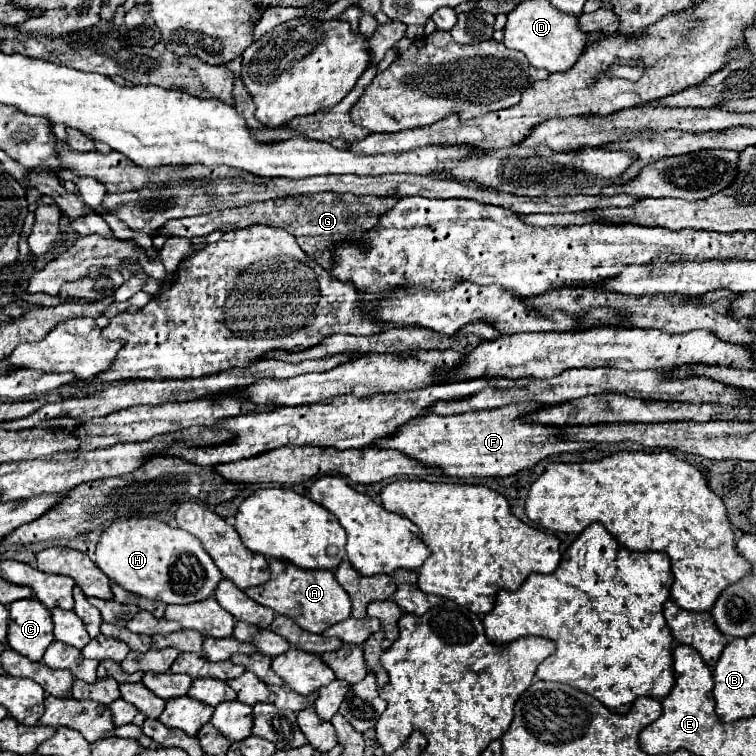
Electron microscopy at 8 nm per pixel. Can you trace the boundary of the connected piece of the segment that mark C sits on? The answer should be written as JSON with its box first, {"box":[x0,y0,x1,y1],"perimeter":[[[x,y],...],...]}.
{"box":[8,598,54,662],"perimeter":[[[36,598],[16,600],[8,610],[8,646],[34,662],[42,660],[46,648],[54,642],[50,610]]]}

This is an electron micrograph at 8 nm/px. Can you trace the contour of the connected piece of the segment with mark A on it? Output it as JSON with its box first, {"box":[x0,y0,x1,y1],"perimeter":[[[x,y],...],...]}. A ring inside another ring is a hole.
{"box":[246,560,352,634],"perimeter":[[[268,560],[268,564],[270,564],[272,578],[262,586],[254,586],[254,588],[246,590],[246,594],[252,600],[260,602],[262,606],[272,608],[278,614],[284,614],[284,616],[296,620],[296,624],[302,630],[308,630],[314,634],[322,634],[328,626],[338,624],[350,616],[350,612],[352,612],[350,598],[344,592],[344,588],[338,586],[334,572],[302,570],[284,560]]]}

